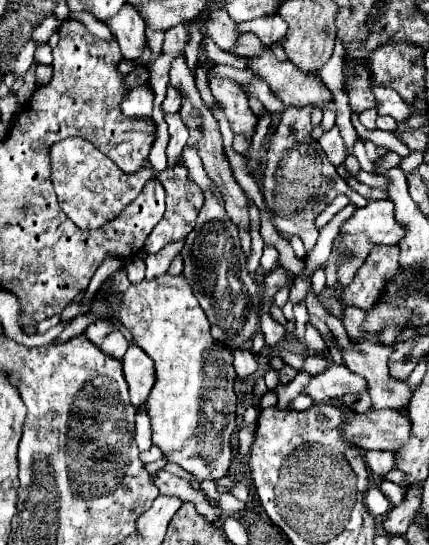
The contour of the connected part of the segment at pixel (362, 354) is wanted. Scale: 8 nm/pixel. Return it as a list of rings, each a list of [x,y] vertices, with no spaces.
[[[356,343],[354,347],[348,347],[348,349],[342,349],[342,359],[346,363],[346,367],[358,375],[362,375],[368,385],[370,385],[370,397],[372,397],[372,407],[376,411],[380,409],[398,409],[398,411],[406,411],[408,405],[410,405],[410,397],[412,397],[412,391],[410,387],[406,385],[406,381],[396,381],[390,377],[388,373],[388,359],[390,355],[394,353],[394,347],[392,345],[372,345],[372,343]]]

